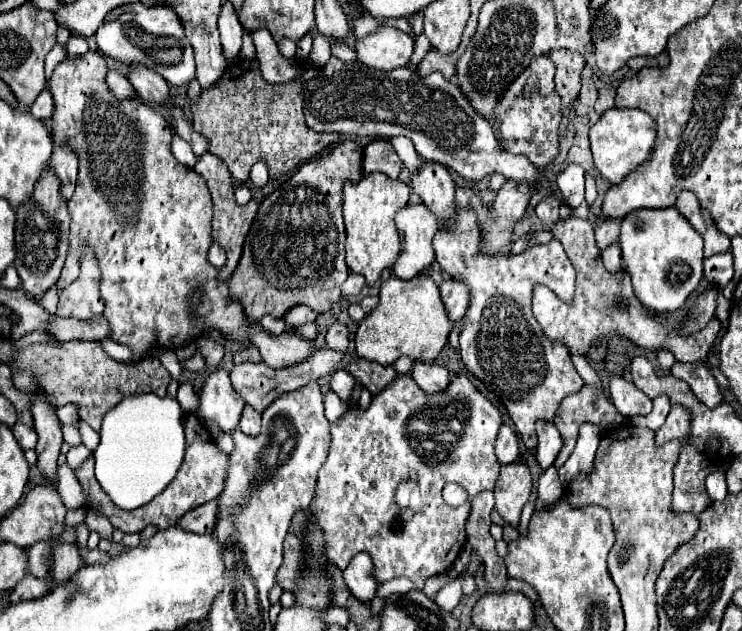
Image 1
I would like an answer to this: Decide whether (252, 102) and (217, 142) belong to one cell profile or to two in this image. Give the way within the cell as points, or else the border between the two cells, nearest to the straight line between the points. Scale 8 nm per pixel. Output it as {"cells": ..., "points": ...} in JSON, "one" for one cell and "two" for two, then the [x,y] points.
{"cells":"one","points":[[227,118]]}

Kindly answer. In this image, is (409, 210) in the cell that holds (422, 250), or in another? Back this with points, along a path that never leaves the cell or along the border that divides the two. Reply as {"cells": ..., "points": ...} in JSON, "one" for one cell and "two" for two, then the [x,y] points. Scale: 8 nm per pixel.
{"cells":"one","points":[[416,247]]}

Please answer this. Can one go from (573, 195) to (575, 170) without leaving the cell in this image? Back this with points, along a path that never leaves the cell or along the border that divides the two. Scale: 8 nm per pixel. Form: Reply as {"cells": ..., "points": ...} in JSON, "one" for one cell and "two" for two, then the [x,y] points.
{"cells":"one","points":[[577,196]]}

